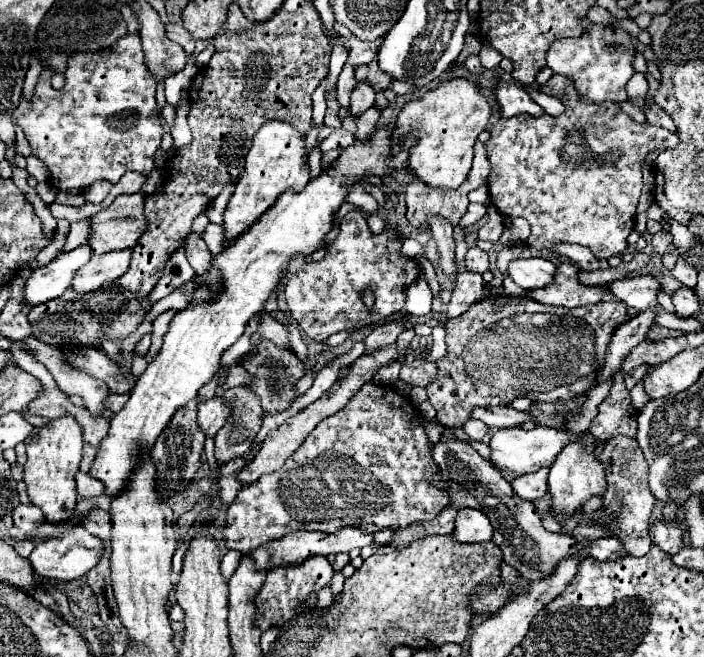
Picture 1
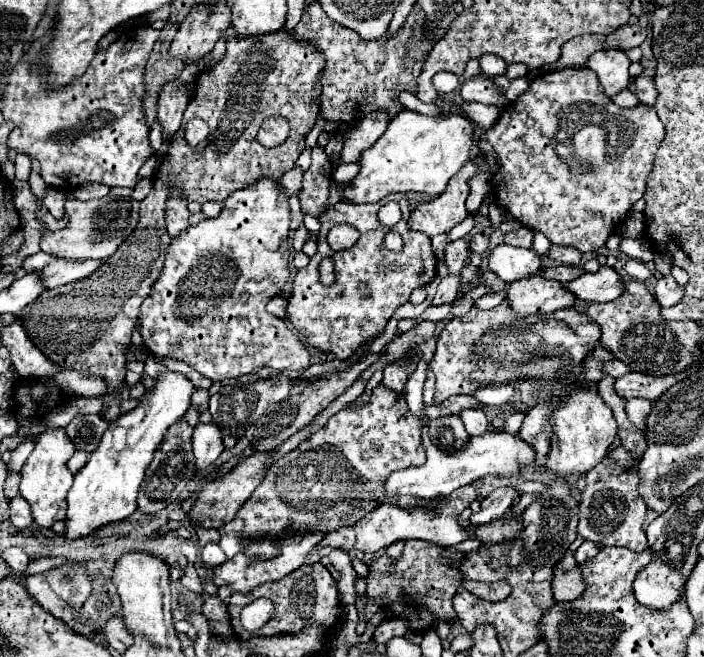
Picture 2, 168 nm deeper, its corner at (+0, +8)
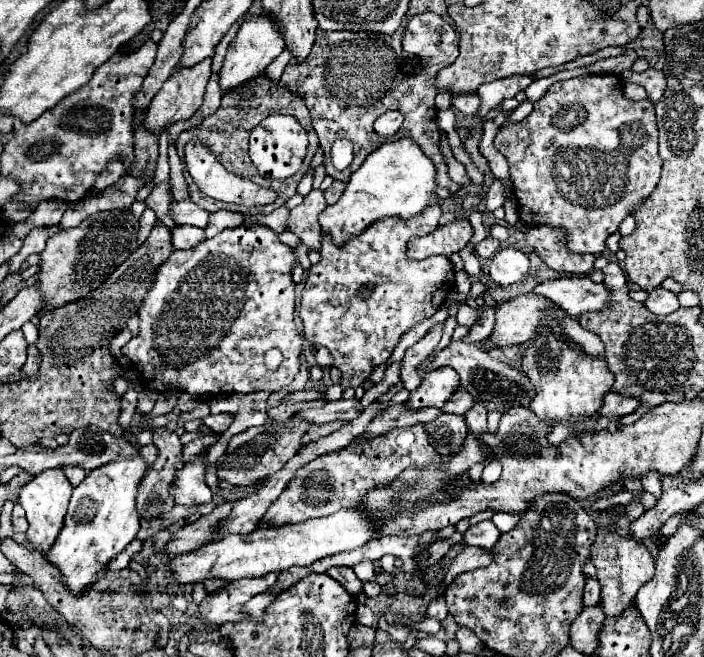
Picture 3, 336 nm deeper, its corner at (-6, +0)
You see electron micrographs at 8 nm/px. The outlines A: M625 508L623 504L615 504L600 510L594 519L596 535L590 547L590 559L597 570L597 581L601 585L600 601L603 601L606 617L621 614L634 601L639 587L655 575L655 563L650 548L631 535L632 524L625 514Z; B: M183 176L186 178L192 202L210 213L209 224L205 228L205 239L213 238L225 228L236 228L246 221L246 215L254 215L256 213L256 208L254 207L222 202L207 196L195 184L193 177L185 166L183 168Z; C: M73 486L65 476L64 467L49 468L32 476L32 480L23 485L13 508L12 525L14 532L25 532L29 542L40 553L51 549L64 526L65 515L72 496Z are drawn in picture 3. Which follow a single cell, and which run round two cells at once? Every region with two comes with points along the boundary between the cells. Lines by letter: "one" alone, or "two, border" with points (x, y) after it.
A: one
B: two, border (210, 213), (220, 209), (228, 209), (240, 211), (245, 215)
C: two, border (17, 501), (25, 512), (28, 524), (26, 532)

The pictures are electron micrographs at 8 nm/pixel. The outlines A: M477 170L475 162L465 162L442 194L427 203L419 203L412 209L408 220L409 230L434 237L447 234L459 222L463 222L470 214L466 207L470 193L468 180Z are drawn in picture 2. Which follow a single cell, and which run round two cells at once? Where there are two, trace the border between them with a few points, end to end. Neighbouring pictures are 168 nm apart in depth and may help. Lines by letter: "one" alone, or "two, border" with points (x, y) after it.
A: one

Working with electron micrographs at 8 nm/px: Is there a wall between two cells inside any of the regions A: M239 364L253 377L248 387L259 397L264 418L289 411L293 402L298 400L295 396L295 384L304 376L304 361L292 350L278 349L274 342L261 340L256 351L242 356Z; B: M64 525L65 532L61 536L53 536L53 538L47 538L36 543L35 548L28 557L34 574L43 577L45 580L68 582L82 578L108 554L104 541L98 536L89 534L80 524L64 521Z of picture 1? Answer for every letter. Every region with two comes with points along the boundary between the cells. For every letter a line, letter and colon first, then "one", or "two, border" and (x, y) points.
A: one
B: one

